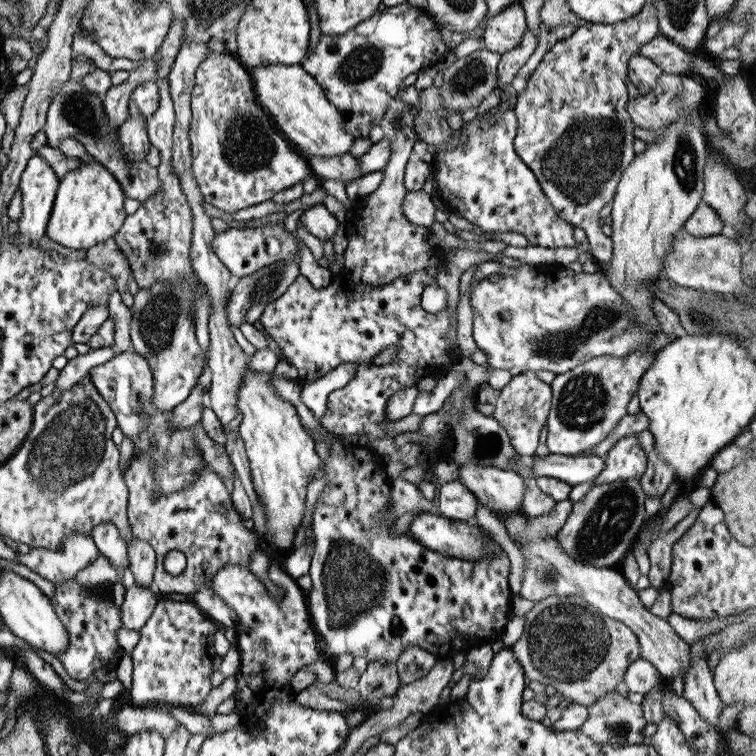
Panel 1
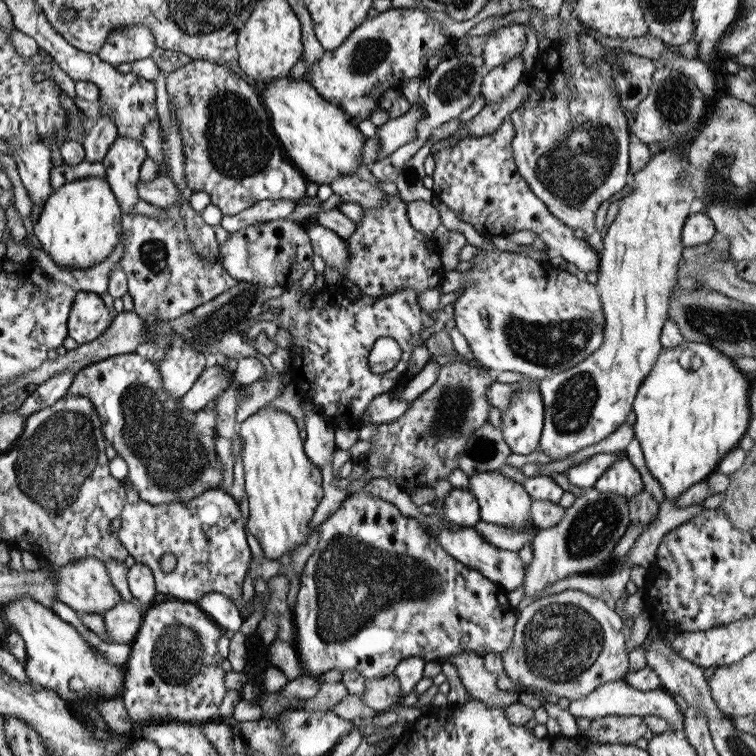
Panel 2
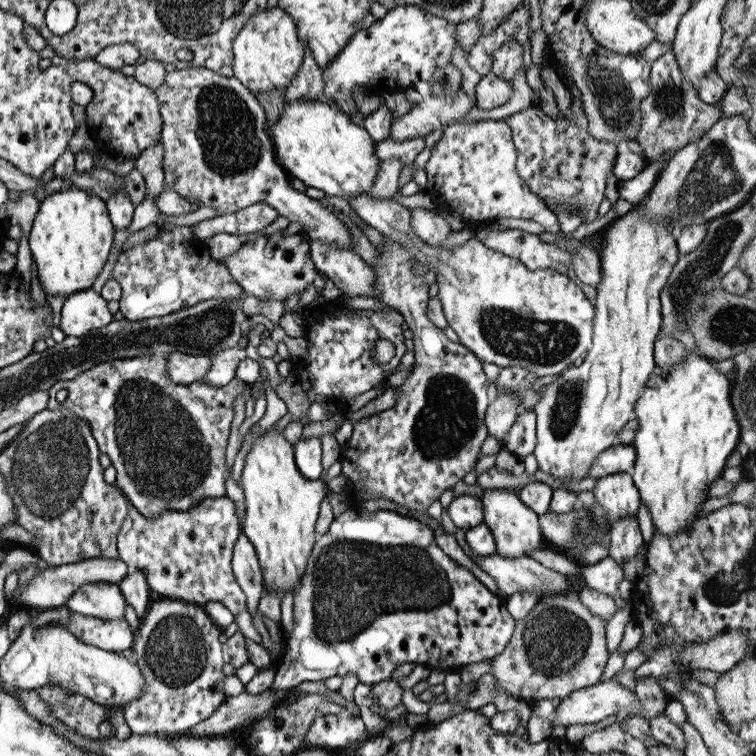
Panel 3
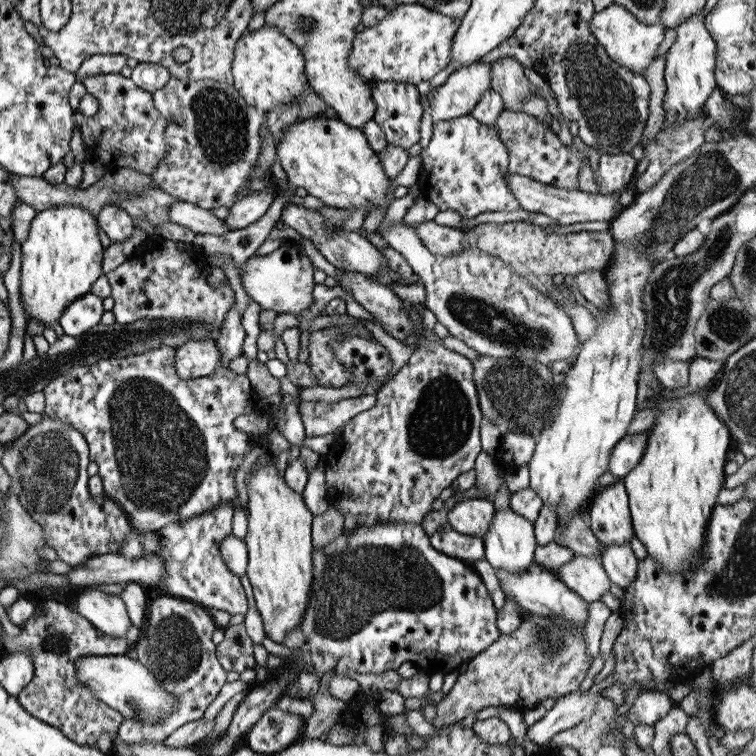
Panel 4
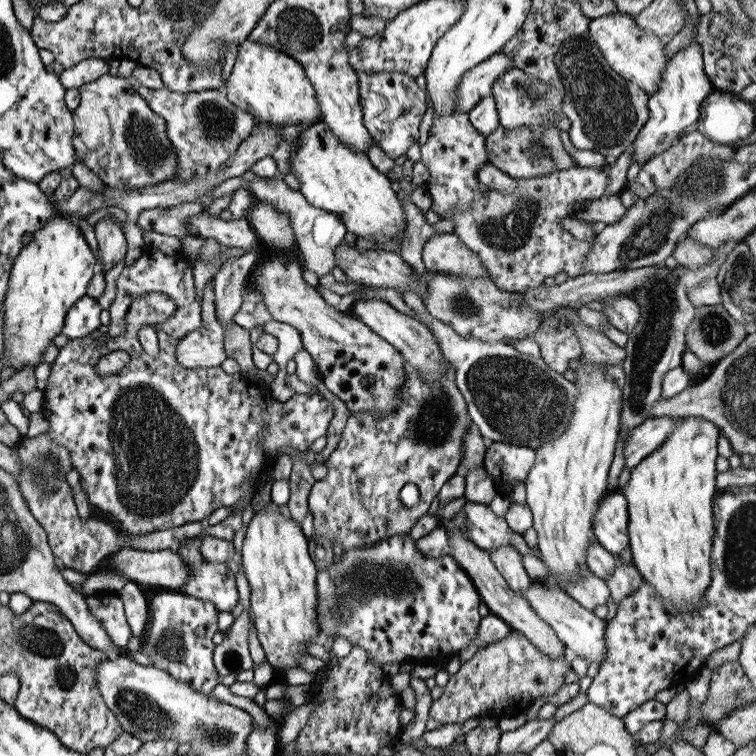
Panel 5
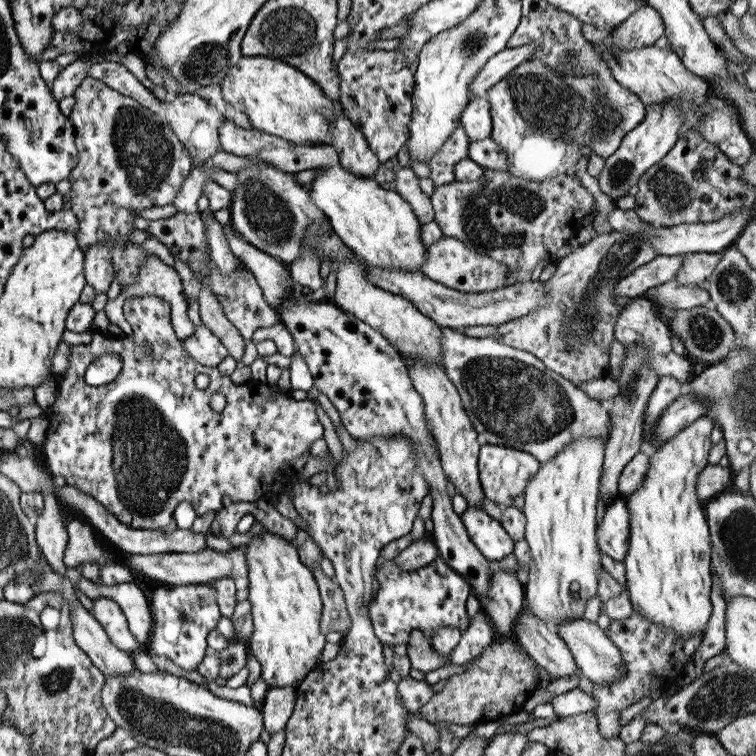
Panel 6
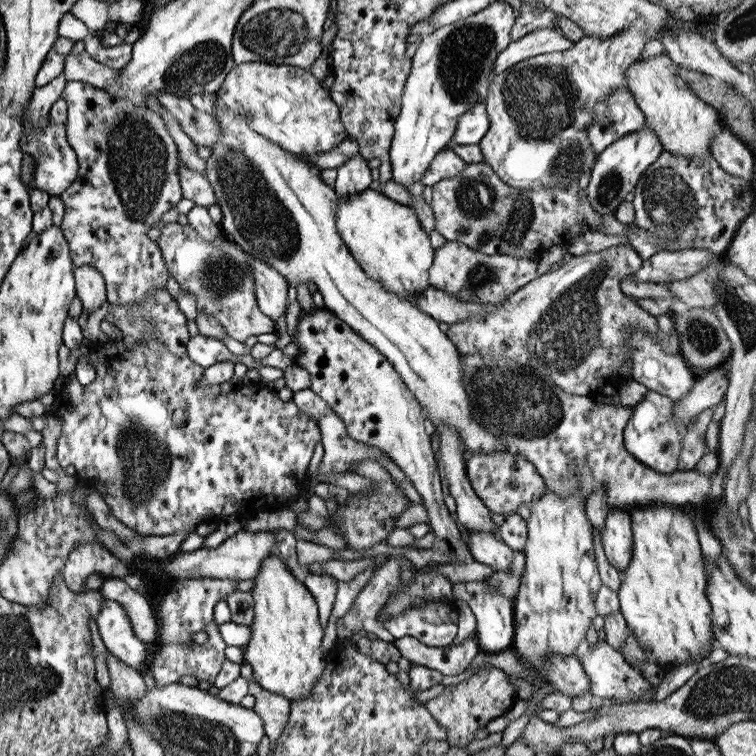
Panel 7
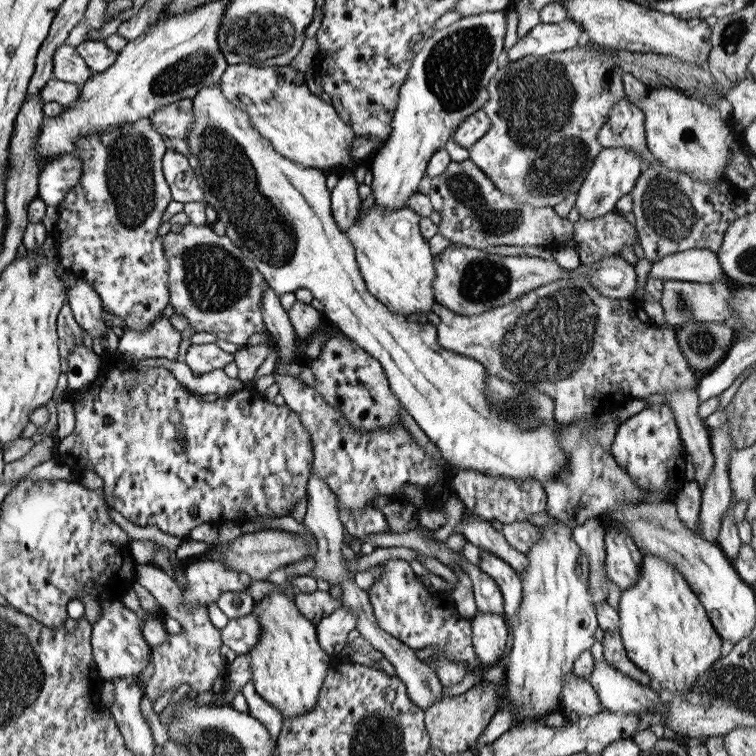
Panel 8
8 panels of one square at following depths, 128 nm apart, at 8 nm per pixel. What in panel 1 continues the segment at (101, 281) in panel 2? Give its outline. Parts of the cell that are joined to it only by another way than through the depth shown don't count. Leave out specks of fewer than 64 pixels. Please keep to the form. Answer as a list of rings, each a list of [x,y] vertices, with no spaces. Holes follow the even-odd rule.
[[[116,290],[109,294],[107,306],[109,312],[108,318],[111,318],[114,324],[114,343],[112,345],[115,352],[120,353],[131,350],[129,320],[131,320],[132,311],[121,302],[121,296]]]

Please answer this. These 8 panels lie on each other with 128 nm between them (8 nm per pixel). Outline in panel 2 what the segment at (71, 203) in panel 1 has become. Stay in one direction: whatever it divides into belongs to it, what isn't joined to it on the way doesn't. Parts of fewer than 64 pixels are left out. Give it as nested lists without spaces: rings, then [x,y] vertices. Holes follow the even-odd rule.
[[[85,177],[52,190],[33,225],[33,234],[39,240],[42,254],[46,254],[58,268],[85,269],[107,258],[118,244],[122,216],[105,177]]]

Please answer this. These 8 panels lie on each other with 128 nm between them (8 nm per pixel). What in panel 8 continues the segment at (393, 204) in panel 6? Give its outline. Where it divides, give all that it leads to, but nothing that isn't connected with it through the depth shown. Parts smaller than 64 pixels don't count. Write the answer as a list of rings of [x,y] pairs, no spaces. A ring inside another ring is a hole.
[[[379,205],[357,215],[344,233],[354,248],[355,260],[367,291],[397,315],[431,311],[435,303],[433,255],[419,233],[421,217],[407,206],[383,209]]]

